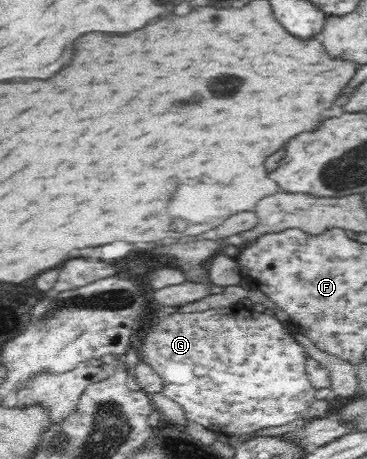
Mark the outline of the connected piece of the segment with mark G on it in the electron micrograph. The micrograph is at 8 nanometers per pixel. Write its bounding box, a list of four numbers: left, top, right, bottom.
[143,302,316,435]

